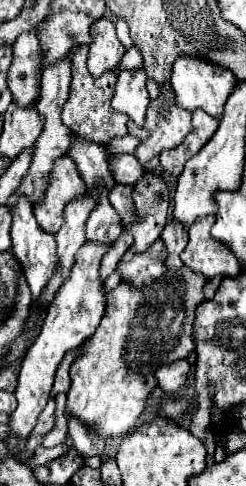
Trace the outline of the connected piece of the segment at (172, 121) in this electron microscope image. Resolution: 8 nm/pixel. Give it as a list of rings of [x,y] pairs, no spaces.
[[[161,96],[149,102],[145,120],[149,138],[145,142],[139,142],[137,150],[133,152],[139,158],[141,166],[147,166],[163,150],[179,146],[191,130],[191,112],[181,110],[177,104],[169,104],[165,110],[165,116],[161,116]]]

